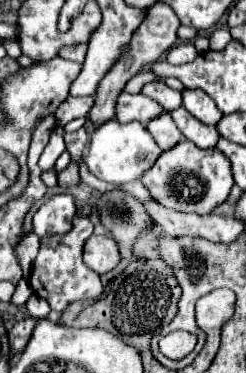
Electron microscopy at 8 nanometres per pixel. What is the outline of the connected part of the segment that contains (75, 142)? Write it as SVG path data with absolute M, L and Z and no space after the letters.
M82 127L82 129L74 131L74 133L66 133L64 139L66 139L66 149L70 151L72 159L80 159L80 157L82 157L82 151L84 151L84 147L86 147L86 141L88 141L86 129Z

